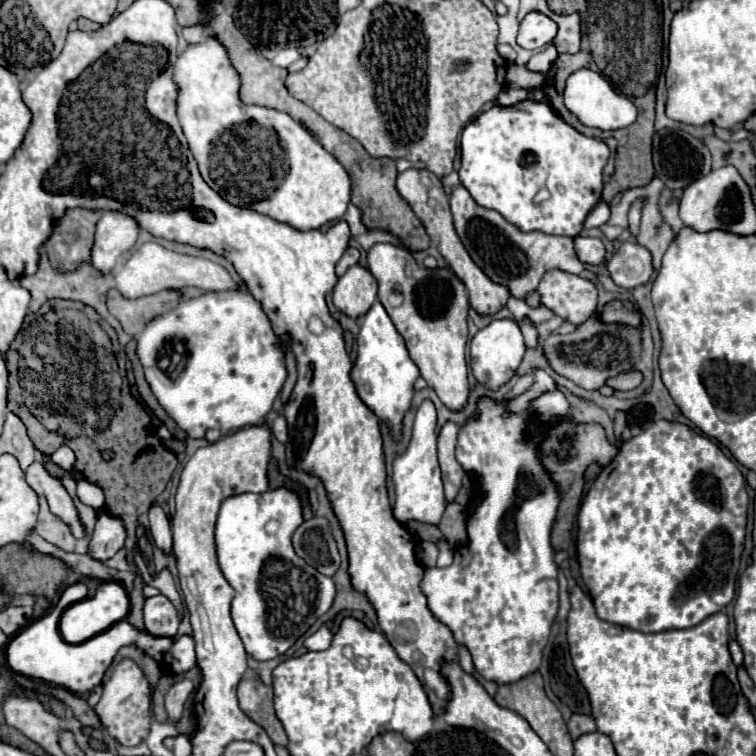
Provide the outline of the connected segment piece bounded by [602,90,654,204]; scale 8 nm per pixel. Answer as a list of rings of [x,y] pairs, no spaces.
[[[648,90],[648,96],[638,96],[638,98],[630,98],[636,108],[638,108],[638,120],[634,124],[630,124],[628,128],[620,128],[620,130],[612,130],[610,136],[614,136],[618,140],[618,158],[616,158],[616,170],[612,174],[612,178],[604,184],[604,194],[602,200],[604,202],[612,202],[612,198],[628,188],[636,188],[636,186],[644,186],[652,180],[654,176],[654,166],[652,166],[652,134],[654,134],[654,90]]]

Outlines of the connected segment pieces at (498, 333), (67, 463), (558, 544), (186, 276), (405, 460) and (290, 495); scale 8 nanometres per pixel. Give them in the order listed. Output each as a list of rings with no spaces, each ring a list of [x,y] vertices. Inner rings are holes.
[[[492,320],[486,328],[478,330],[478,334],[470,342],[470,356],[472,356],[472,370],[478,382],[486,384],[490,390],[500,388],[504,382],[508,382],[516,368],[520,366],[526,352],[526,344],[522,338],[522,332],[514,320]]]
[[[60,446],[52,456],[52,462],[56,462],[58,466],[62,466],[64,470],[72,470],[74,464],[74,452],[68,446]]]
[[[572,420],[560,422],[558,426],[548,430],[548,438],[540,444],[540,454],[542,454],[542,462],[546,466],[546,470],[552,474],[552,478],[560,484],[562,488],[562,502],[558,508],[558,516],[552,528],[552,546],[554,550],[564,548],[570,538],[572,538],[572,526],[574,520],[578,516],[580,510],[580,502],[582,502],[582,488],[584,488],[584,470],[588,468],[588,464],[596,462],[598,464],[610,464],[612,458],[616,456],[618,448],[608,444],[604,428],[598,424],[590,424],[590,426],[578,426]]]
[[[156,242],[142,244],[128,258],[128,262],[116,272],[114,284],[126,298],[142,298],[166,288],[186,288],[186,286],[198,286],[204,290],[236,290],[238,288],[238,284],[230,278],[230,274],[220,264],[214,264],[206,258],[194,258],[194,256],[184,256],[172,250],[166,250]]]
[[[424,400],[414,418],[414,432],[412,440],[402,456],[394,458],[394,472],[392,472],[394,488],[396,488],[396,502],[394,502],[394,516],[398,522],[406,524],[408,520],[418,520],[424,524],[440,524],[440,518],[446,508],[440,468],[436,458],[436,410],[430,400]]]
[[[286,488],[268,490],[264,494],[238,494],[222,502],[216,522],[216,552],[222,574],[236,590],[232,600],[232,620],[244,642],[246,652],[256,660],[270,660],[284,654],[332,604],[336,588],[332,578],[308,566],[292,550],[292,534],[302,524],[302,506],[294,492]],[[276,520],[276,528],[268,530],[268,522]]]

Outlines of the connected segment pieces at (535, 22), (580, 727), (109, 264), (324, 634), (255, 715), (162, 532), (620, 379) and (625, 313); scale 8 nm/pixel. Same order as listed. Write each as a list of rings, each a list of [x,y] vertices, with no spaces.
[[[530,12],[520,24],[518,44],[526,50],[538,50],[542,48],[540,40],[554,40],[554,36],[556,36],[556,24],[540,12]]]
[[[572,714],[572,718],[568,720],[568,730],[572,734],[572,738],[578,738],[586,732],[594,732],[596,730],[596,722],[592,716],[586,714]]]
[[[104,212],[96,226],[96,238],[94,238],[94,248],[92,248],[92,266],[100,272],[112,272],[114,266],[118,264],[120,256],[132,250],[140,232],[142,232],[142,228],[140,228],[140,224],[136,224],[136,220],[132,220],[132,216],[124,216],[122,212]]]
[[[324,624],[324,626],[320,626],[318,632],[312,634],[312,638],[306,638],[306,640],[304,640],[304,646],[306,646],[308,650],[326,650],[326,648],[330,646],[330,642],[332,642],[332,632],[330,632],[330,628]]]
[[[248,674],[238,684],[238,702],[246,716],[260,724],[276,746],[288,744],[288,736],[272,708],[272,686],[266,686],[258,680],[258,676]]]
[[[150,506],[148,510],[148,518],[150,518],[150,536],[154,540],[154,544],[158,548],[162,548],[164,552],[168,552],[172,548],[172,532],[170,532],[170,520],[164,514],[164,510],[160,506]]]
[[[624,372],[624,374],[616,376],[616,378],[610,378],[606,384],[616,388],[616,390],[630,390],[630,388],[638,386],[640,382],[642,382],[642,376],[638,372]]]
[[[612,302],[604,308],[604,312],[600,314],[600,318],[604,322],[624,322],[630,326],[640,326],[640,314],[636,310],[632,310],[632,304],[628,302]]]

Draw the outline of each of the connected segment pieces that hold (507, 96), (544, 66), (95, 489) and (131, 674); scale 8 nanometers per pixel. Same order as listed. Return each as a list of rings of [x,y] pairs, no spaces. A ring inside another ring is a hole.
[[[504,88],[504,90],[498,94],[496,102],[498,102],[500,106],[512,106],[512,104],[516,104],[516,102],[520,102],[520,100],[526,100],[526,98],[546,100],[546,96],[542,94],[542,90],[528,92],[528,90],[510,90],[510,88]]]
[[[550,44],[544,51],[533,55],[530,60],[528,60],[526,68],[532,70],[532,72],[548,73],[548,70],[550,70],[557,57],[558,52],[555,46]]]
[[[80,480],[80,482],[78,482],[76,494],[78,494],[78,498],[80,498],[84,504],[92,506],[94,510],[104,508],[104,504],[106,504],[106,502],[104,502],[104,492],[102,492],[102,488],[100,488],[100,486],[94,486],[94,484],[86,482],[86,480]]]
[[[122,660],[112,678],[104,684],[104,694],[94,708],[96,716],[104,730],[116,738],[122,746],[138,746],[148,738],[150,732],[150,698],[148,698],[148,680],[142,670],[132,660]]]

